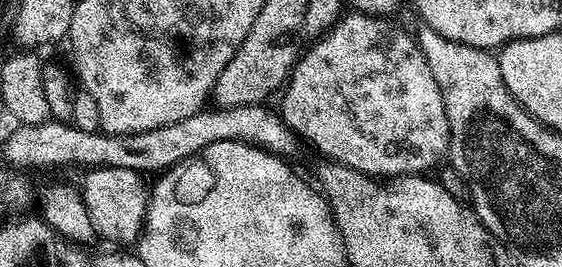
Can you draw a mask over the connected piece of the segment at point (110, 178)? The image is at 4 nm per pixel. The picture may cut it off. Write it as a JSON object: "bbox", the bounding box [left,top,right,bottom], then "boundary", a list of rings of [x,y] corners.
{"bbox":[84,168,149,244],"boundary":[[[93,168],[85,171],[84,206],[90,222],[94,226],[97,237],[112,244],[132,244],[139,241],[144,230],[144,222],[148,215],[149,189],[144,188],[145,177],[134,170],[125,168]]]}

